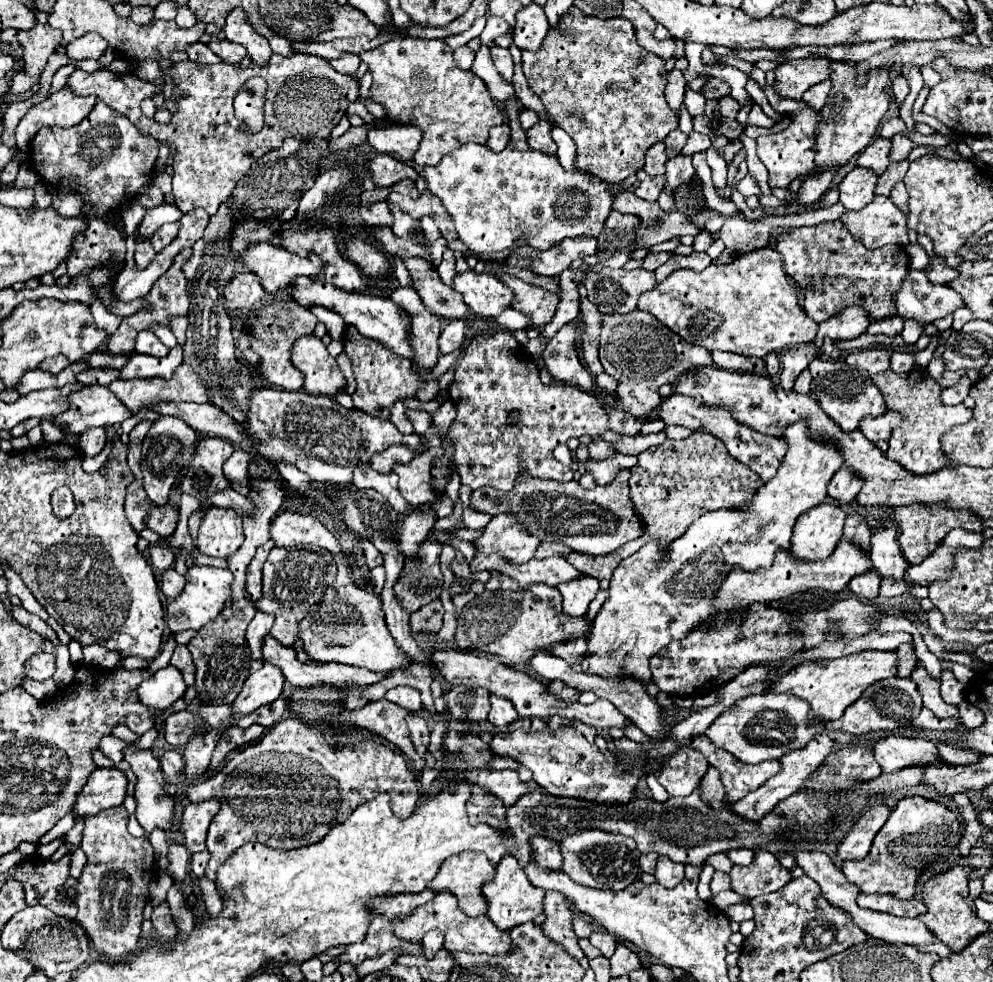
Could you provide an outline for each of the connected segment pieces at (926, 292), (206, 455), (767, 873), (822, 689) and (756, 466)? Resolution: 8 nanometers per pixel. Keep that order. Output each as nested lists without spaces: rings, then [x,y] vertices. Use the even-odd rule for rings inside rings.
[[[911,270],[905,276],[901,290],[895,294],[895,304],[903,320],[913,318],[921,324],[965,308],[963,298],[953,288],[931,284],[921,270]]]
[[[201,438],[197,442],[195,458],[181,480],[181,490],[197,500],[207,500],[231,486],[223,476],[223,462],[233,454],[233,450],[233,444],[227,440]]]
[[[755,850],[753,862],[749,866],[733,866],[729,876],[731,890],[747,898],[777,892],[791,880],[791,872],[767,850]]]
[[[863,650],[859,654],[849,654],[837,660],[817,660],[803,662],[789,672],[789,676],[781,676],[781,684],[777,684],[777,692],[793,694],[811,704],[813,716],[821,720],[837,720],[847,706],[851,706],[867,686],[897,676],[897,652],[893,650]]]
[[[671,394],[667,398],[661,398],[661,404],[657,406],[655,410],[657,418],[665,422],[665,426],[673,426],[673,424],[679,424],[679,426],[685,426],[689,430],[707,430],[707,432],[713,432],[717,434],[725,444],[727,444],[727,450],[743,464],[747,464],[753,472],[757,472],[761,476],[763,482],[771,480],[779,466],[781,466],[781,460],[785,456],[785,440],[783,438],[777,438],[777,436],[767,436],[767,434],[761,434],[761,432],[753,432],[751,428],[745,428],[743,424],[737,424],[737,420],[731,418],[729,410],[725,408],[701,408],[701,404],[697,404],[697,400],[689,400],[689,396],[681,396],[681,394]]]

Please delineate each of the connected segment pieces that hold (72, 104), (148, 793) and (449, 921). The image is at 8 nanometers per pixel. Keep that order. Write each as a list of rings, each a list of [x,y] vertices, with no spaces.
[[[65,86],[59,92],[51,94],[45,102],[33,106],[17,126],[17,148],[21,152],[29,150],[29,140],[45,126],[61,126],[71,128],[79,124],[95,106],[95,96],[73,96],[73,92]]]
[[[127,742],[123,750],[123,758],[131,764],[137,786],[135,786],[135,800],[137,800],[137,820],[139,824],[151,832],[153,828],[161,826],[167,830],[171,826],[173,814],[173,800],[165,794],[163,772],[159,760],[153,756],[151,750],[137,748],[137,742]]]
[[[447,890],[437,892],[437,896],[429,904],[423,904],[411,916],[395,922],[393,932],[397,936],[401,936],[403,940],[419,942],[425,936],[425,932],[429,932],[433,928],[439,928],[445,934],[445,948],[449,952],[453,952],[453,950],[465,950],[465,952],[485,952],[485,954],[501,956],[501,954],[505,954],[505,952],[511,950],[511,940],[509,940],[507,932],[501,932],[495,924],[491,924],[491,920],[485,918],[485,914],[477,916],[477,918],[465,916],[457,908],[457,898],[451,892],[447,892]]]

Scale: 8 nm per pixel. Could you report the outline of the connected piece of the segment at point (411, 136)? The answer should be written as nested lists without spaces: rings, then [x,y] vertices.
[[[375,118],[373,126],[369,126],[367,130],[367,142],[375,150],[383,154],[391,154],[403,162],[413,160],[413,152],[417,150],[419,140],[421,140],[419,128],[413,128],[407,124],[405,126],[393,124],[385,118]]]

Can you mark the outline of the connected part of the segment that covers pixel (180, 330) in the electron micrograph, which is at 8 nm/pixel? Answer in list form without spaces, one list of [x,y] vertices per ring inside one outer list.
[[[177,318],[177,320],[173,320],[173,324],[171,324],[171,330],[173,330],[173,334],[177,336],[177,340],[179,340],[179,344],[183,346],[185,344],[185,332],[187,332],[187,318]]]

